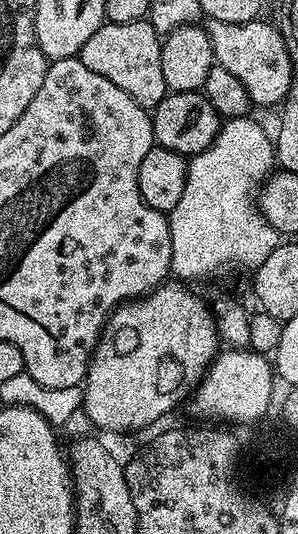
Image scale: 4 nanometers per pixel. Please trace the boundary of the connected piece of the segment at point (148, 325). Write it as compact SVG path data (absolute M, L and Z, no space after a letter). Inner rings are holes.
M166 282L140 298L116 305L110 312L83 381L83 412L95 427L105 432L137 432L163 419L200 384L219 351L219 337L210 305L204 304L189 288L192 287L181 282Z

